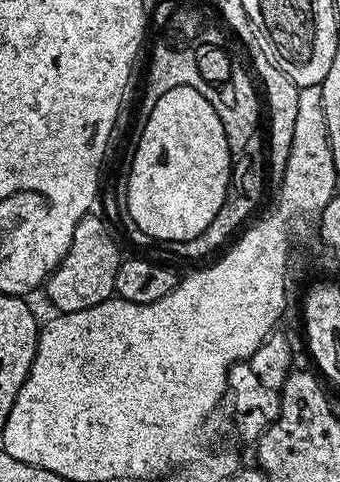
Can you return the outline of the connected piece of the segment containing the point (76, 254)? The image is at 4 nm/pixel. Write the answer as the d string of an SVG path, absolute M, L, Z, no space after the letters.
M97 215L83 217L74 227L74 239L70 243L70 251L62 259L62 263L48 276L46 290L48 301L56 313L82 311L86 307L94 307L107 301L116 291L116 276L122 260L122 252L116 246L108 225Z

